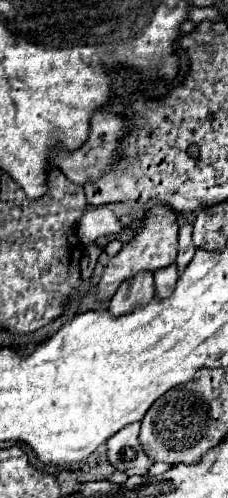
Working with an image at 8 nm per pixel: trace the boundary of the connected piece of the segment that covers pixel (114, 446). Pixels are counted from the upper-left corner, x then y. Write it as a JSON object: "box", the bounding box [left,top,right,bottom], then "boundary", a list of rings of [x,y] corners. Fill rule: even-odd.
{"box":[107,424,153,476],"boundary":[[[129,424],[107,440],[109,462],[115,466],[115,470],[125,472],[127,476],[145,476],[153,466],[153,460],[147,458],[139,444],[139,426],[141,424]]]}

